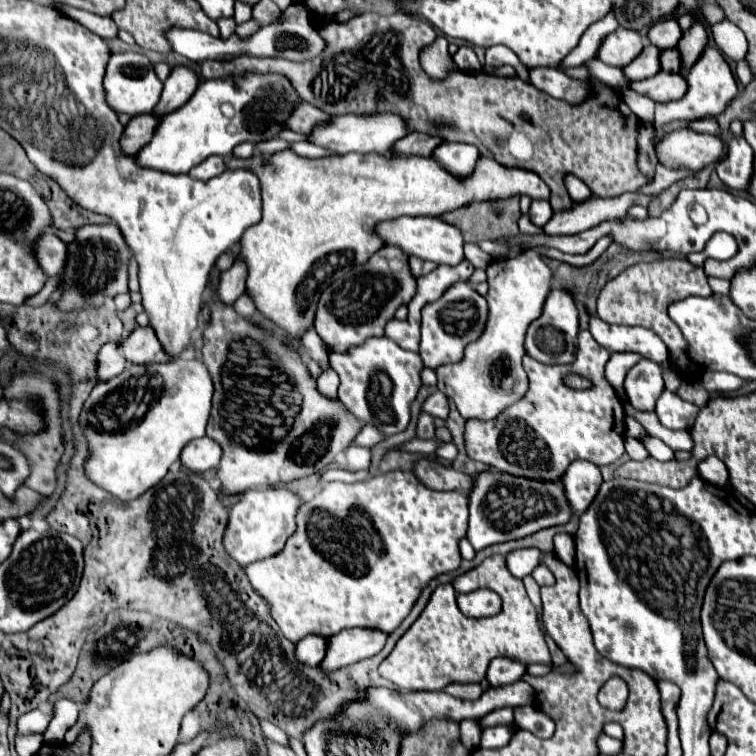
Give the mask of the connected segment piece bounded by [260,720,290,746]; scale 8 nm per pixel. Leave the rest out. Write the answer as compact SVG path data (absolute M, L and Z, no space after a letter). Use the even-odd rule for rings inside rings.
M260 720L260 724L262 724L262 730L264 730L264 734L266 734L268 740L272 740L272 742L280 742L282 746L290 746L288 736L286 736L276 724L272 724L272 722L268 722L268 720Z

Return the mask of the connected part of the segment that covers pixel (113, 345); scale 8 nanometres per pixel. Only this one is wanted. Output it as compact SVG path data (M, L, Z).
M108 342L102 346L98 354L98 376L100 380L108 380L118 376L126 366L126 358L120 354L120 342Z

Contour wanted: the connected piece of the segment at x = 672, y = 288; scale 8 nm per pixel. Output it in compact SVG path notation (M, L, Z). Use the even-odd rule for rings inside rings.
M688 260L642 262L628 268L618 278L610 280L604 286L598 298L598 316L608 324L628 324L628 326L642 326L654 330L668 346L670 364L674 366L678 376L686 382L696 382L700 376L692 376L692 374L702 374L702 368L688 356L688 342L684 342L684 336L668 316L668 306L688 296L702 296L702 298L712 296L712 290L706 282L706 274L702 268L692 266Z

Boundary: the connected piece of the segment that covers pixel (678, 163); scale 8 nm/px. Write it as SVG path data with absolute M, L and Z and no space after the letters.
M674 130L664 134L656 146L658 160L666 168L690 168L694 172L724 160L726 146L722 138L694 130Z

